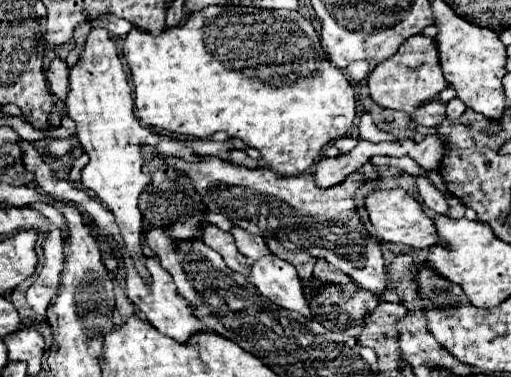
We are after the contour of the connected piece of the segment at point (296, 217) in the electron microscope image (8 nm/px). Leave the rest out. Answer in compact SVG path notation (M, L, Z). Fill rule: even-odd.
M204 155L202 159L198 159L198 163L188 163L180 157L164 157L164 161L168 167L186 175L194 183L196 193L200 193L200 197L208 209L212 209L214 213L226 215L234 225L238 225L254 235L260 235L260 237L274 237L288 251L304 251L316 259L326 259L332 267L338 267L342 273L350 275L350 279L354 279L354 283L358 287L366 287L374 295L378 295L380 291L386 289L388 277L386 277L384 259L382 259L378 241L374 237L370 237L370 233L364 229L364 225L360 223L360 219L356 215L354 191L356 191L356 187L360 187L364 183L364 177L360 173L348 175L348 179L344 179L342 183L338 183L330 189L322 189L322 187L316 187L312 173L304 173L304 175L296 175L296 177L282 177L270 169L236 167L228 161L222 161L220 157L212 157L212 155Z

